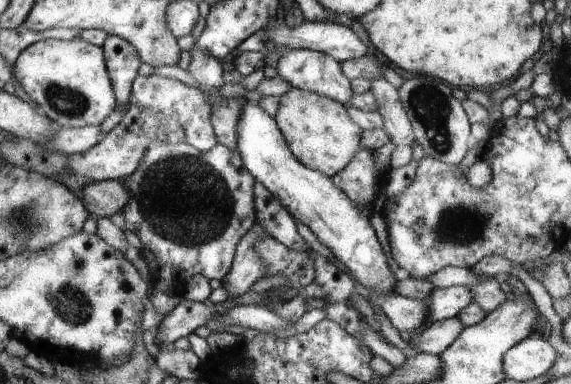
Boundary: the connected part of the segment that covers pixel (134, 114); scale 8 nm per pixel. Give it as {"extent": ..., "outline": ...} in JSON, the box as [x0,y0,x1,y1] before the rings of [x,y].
{"extent":[69,76,218,181],"outline":[[[136,76],[131,85],[130,105],[120,121],[94,147],[69,157],[69,173],[83,180],[90,177],[96,181],[125,180],[140,168],[145,153],[153,141],[170,145],[182,142],[194,146],[198,151],[210,151],[218,140],[211,123],[213,109],[207,95],[198,88],[188,87],[176,78]]]}

